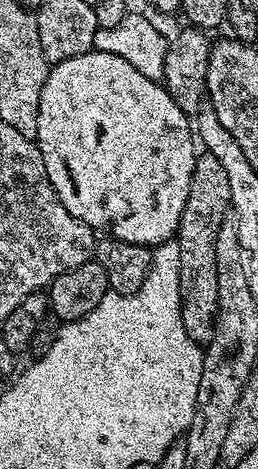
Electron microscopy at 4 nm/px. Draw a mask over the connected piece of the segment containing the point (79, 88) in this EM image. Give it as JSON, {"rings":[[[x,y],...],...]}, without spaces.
{"rings":[[[91,51],[84,55],[76,55],[76,59],[64,59],[51,68],[48,79],[44,83],[44,91],[40,91],[40,107],[36,119],[38,136],[36,144],[44,159],[44,167],[48,171],[48,179],[58,192],[60,203],[68,207],[68,211],[76,219],[80,219],[95,231],[115,237],[128,243],[140,243],[151,247],[162,245],[177,234],[180,215],[184,215],[184,203],[188,203],[188,187],[192,183],[192,167],[196,156],[196,133],[192,128],[191,118],[180,107],[176,107],[176,99],[168,95],[166,86],[148,79],[148,75],[140,75],[132,63],[120,59],[120,55]]]}

